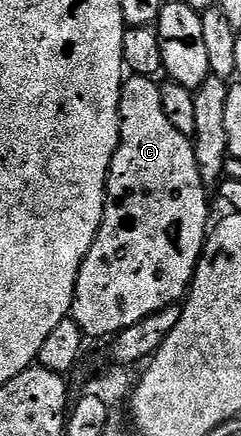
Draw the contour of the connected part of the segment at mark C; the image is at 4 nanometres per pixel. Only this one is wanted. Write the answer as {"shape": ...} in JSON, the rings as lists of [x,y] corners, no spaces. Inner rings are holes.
{"shape":[[[129,75],[120,91],[120,145],[117,146],[114,158],[110,162],[108,188],[104,192],[104,217],[100,223],[98,234],[80,267],[70,313],[71,319],[76,320],[80,329],[84,331],[85,337],[105,336],[105,338],[111,338],[117,336],[122,330],[142,322],[142,318],[150,318],[152,314],[171,304],[180,304],[187,297],[188,290],[192,286],[192,276],[196,273],[196,264],[204,252],[204,242],[210,231],[208,196],[210,196],[209,189],[205,188],[198,172],[198,161],[195,158],[193,141],[186,134],[182,134],[182,130],[176,129],[170,122],[170,118],[166,118],[166,113],[162,111],[160,84],[151,76]]]}

